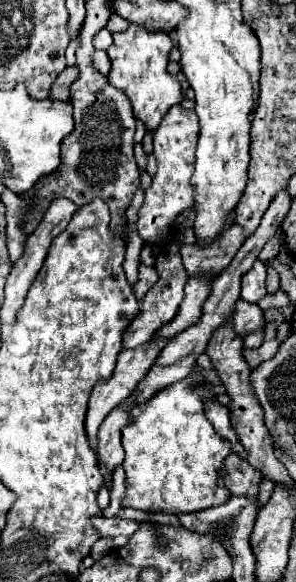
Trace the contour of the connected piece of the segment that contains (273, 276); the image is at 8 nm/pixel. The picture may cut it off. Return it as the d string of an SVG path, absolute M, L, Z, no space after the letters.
M265 263L265 265L267 265L267 291L275 293L279 289L279 273L271 263Z

